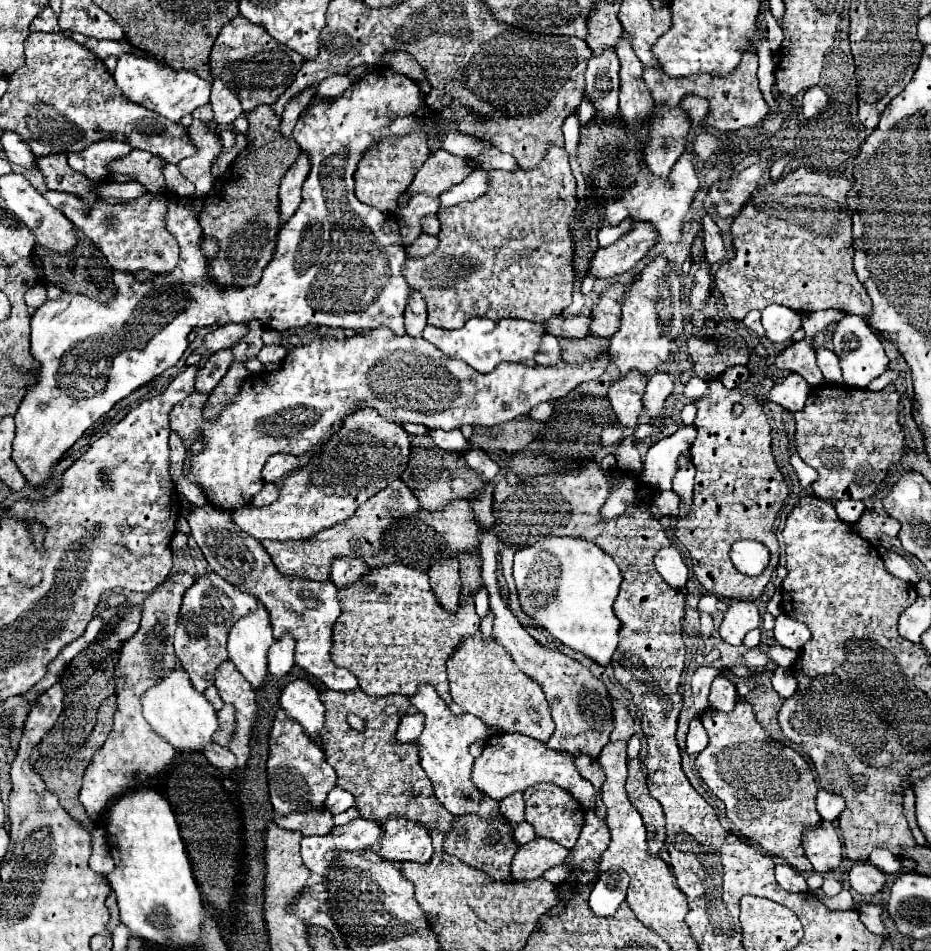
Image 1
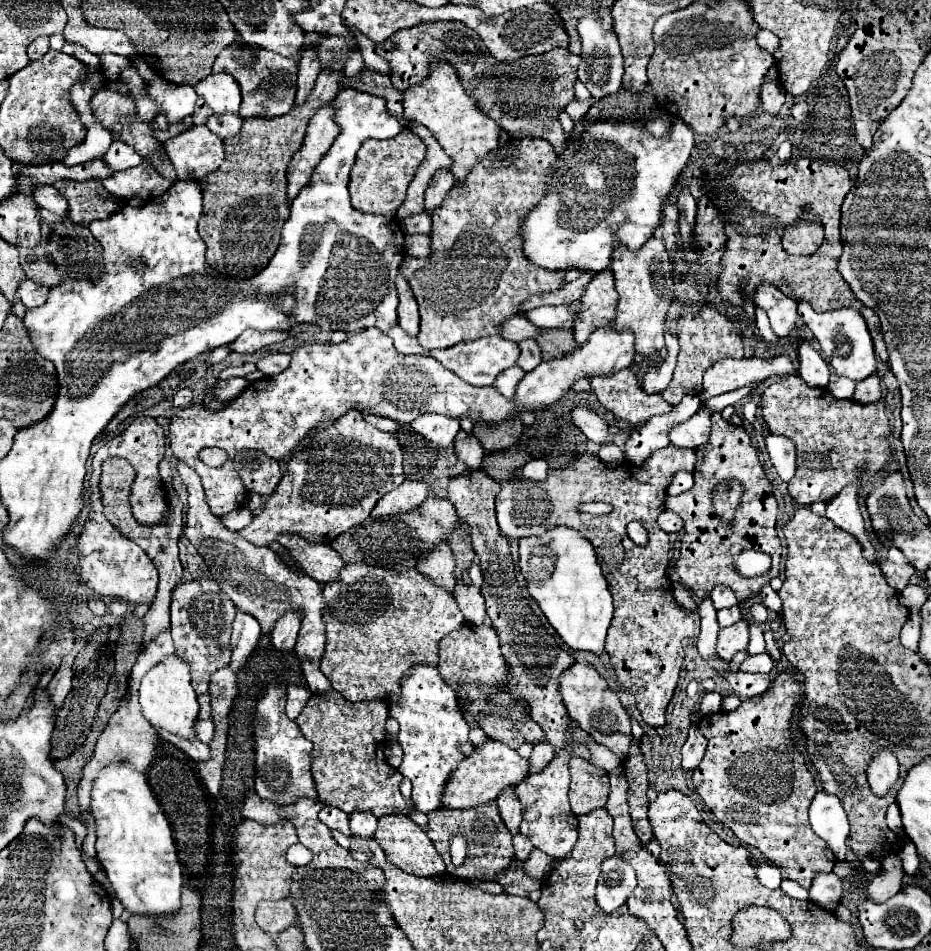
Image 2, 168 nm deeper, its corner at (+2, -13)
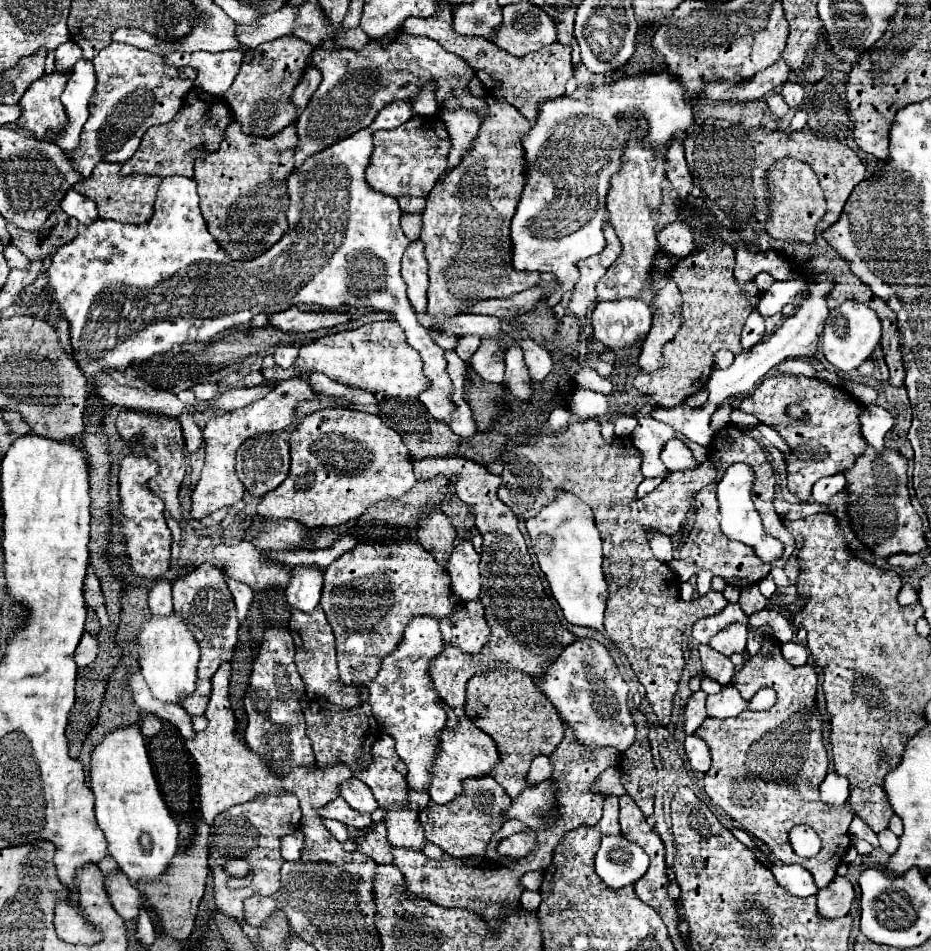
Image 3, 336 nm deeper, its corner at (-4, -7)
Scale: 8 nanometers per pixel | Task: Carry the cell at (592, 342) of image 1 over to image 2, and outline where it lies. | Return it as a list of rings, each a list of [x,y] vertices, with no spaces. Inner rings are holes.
[[[558,327],[558,329],[542,329],[540,335],[536,337],[536,343],[542,349],[542,357],[544,361],[556,359],[558,355],[566,355],[572,349],[576,349],[576,341],[574,341],[574,333],[572,329],[566,327]]]

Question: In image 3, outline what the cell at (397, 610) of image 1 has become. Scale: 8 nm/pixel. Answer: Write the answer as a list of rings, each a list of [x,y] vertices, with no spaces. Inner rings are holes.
[[[402,541],[378,547],[356,545],[352,551],[346,551],[324,571],[320,605],[336,635],[340,681],[350,685],[368,685],[378,675],[382,659],[402,643],[402,633],[410,619],[418,615],[428,615],[440,621],[444,617],[450,617],[458,607],[458,603],[452,601],[448,571],[442,569],[434,561],[434,557],[422,549],[418,541]]]

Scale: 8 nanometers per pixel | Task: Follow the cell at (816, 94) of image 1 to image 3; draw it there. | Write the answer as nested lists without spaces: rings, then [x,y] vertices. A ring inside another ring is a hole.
[[[786,83],[786,85],[782,87],[780,95],[786,99],[786,103],[788,103],[792,109],[796,109],[796,107],[802,103],[804,89],[802,89],[802,85],[798,85],[798,83]]]

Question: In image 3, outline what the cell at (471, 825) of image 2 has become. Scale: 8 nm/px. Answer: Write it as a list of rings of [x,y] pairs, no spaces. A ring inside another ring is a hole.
[[[494,777],[470,779],[470,783],[466,783],[464,787],[462,799],[456,799],[454,803],[446,803],[446,805],[438,805],[430,801],[428,807],[420,811],[418,819],[426,831],[428,841],[442,847],[446,855],[458,857],[458,859],[484,857],[486,847],[492,841],[494,833],[500,831],[506,821],[502,819],[504,817],[502,811],[506,811],[506,807],[510,805],[512,805],[512,799],[502,791],[502,787],[498,787]]]

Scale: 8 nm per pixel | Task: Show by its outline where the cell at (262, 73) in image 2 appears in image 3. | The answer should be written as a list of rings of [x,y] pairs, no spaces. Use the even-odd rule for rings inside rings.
[[[308,65],[302,73],[302,79],[298,81],[298,85],[294,87],[294,93],[290,97],[292,105],[296,105],[298,109],[305,109],[306,103],[310,101],[310,97],[314,95],[314,91],[320,85],[320,71],[312,65]]]

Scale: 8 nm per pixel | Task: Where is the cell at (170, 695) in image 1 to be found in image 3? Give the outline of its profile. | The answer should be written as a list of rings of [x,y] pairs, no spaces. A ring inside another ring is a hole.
[[[174,613],[170,617],[150,617],[142,625],[138,643],[142,647],[140,671],[152,691],[152,697],[164,703],[182,703],[196,691],[196,665],[200,657],[198,641]]]

